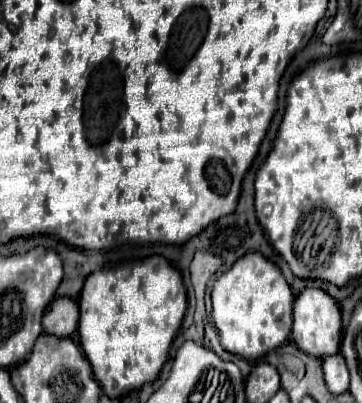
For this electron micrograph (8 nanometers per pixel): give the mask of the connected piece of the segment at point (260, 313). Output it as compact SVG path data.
M258 252L244 254L242 258L238 258L238 262L234 262L230 270L224 272L224 276L216 280L212 288L212 318L214 318L214 326L220 332L222 346L228 352L240 354L244 360L262 358L266 352L278 348L288 340L292 330L292 304L294 304L294 292L288 286L286 278L282 276L280 268Z

